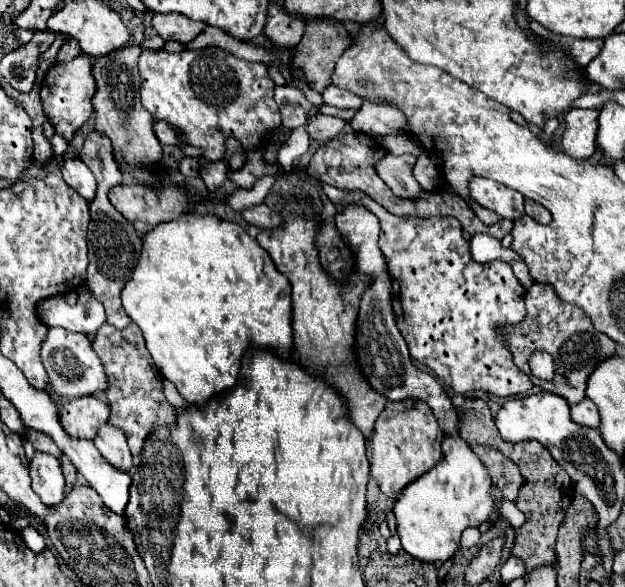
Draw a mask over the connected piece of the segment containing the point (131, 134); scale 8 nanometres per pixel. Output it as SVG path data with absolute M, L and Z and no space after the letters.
M133 45L133 47L117 49L107 57L95 59L95 67L93 67L93 77L97 81L97 93L93 97L95 131L111 139L115 161L123 165L125 171L137 183L149 185L155 191L159 191L163 185L159 173L163 165L163 149L153 133L153 117L141 105L141 97L139 97L141 77L137 67L139 55L141 55L141 47Z

